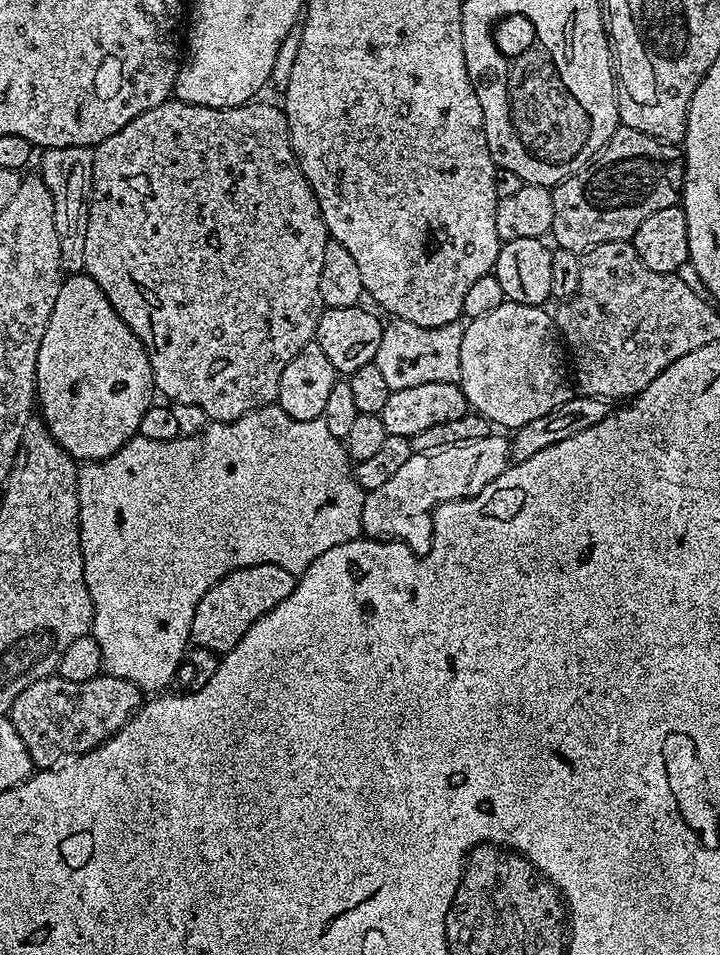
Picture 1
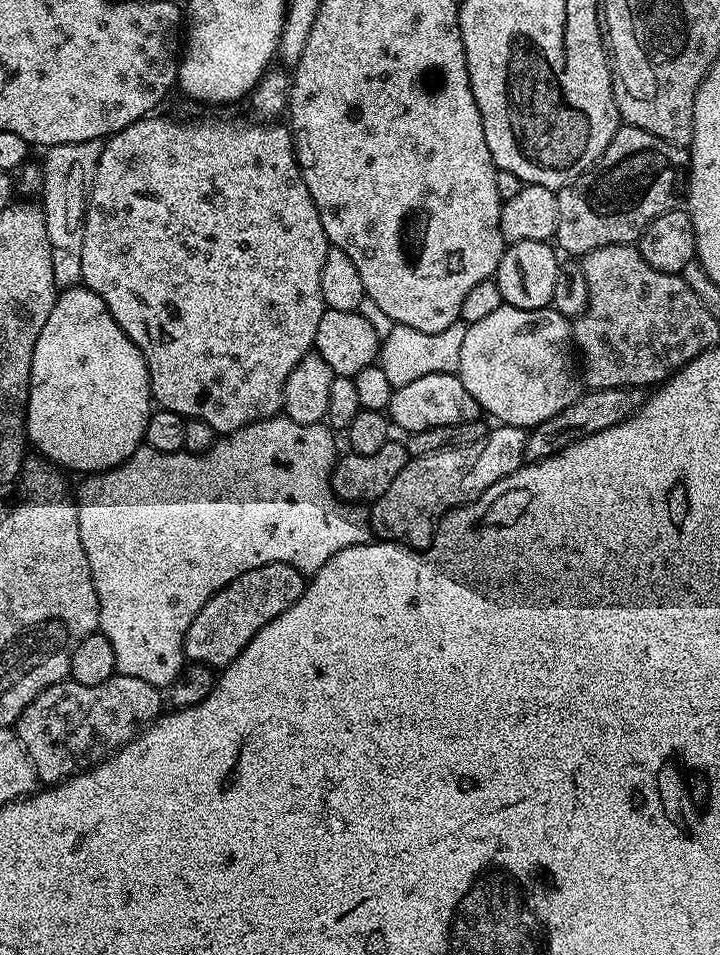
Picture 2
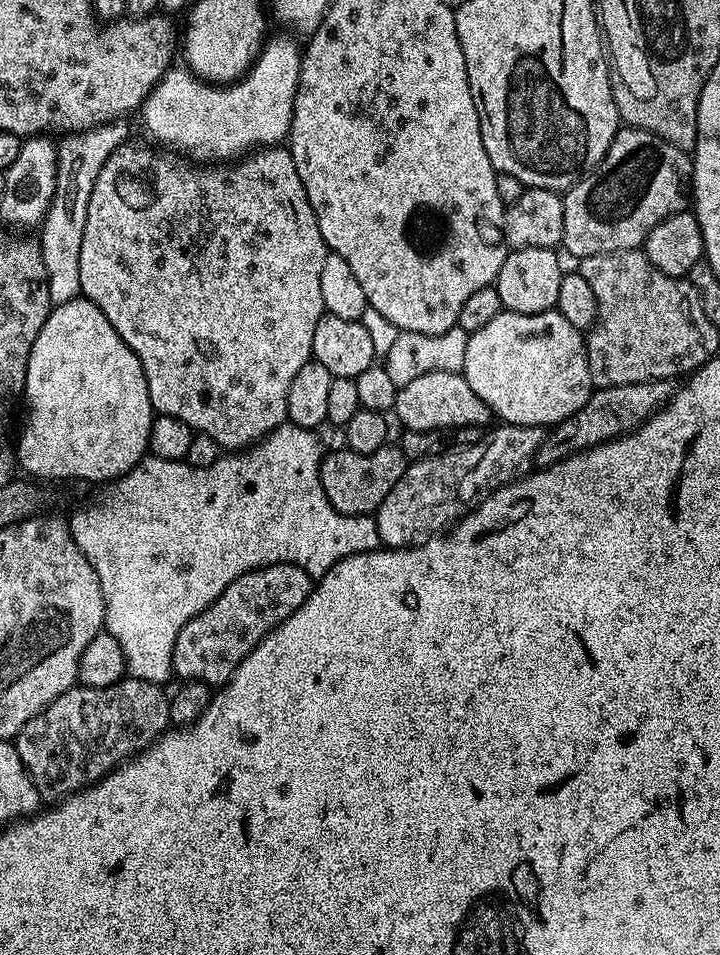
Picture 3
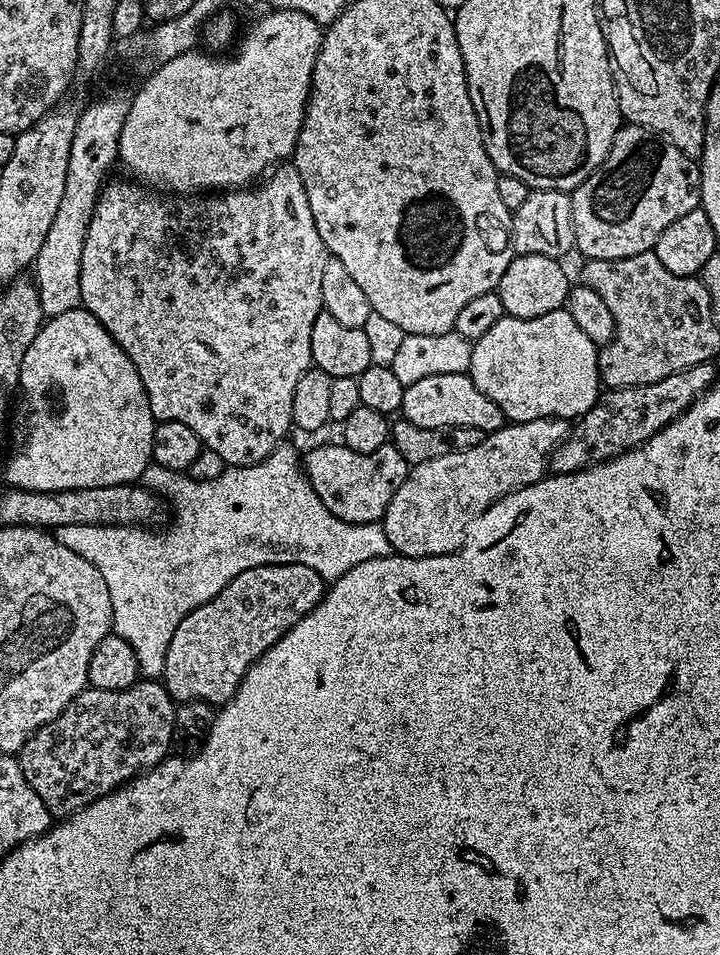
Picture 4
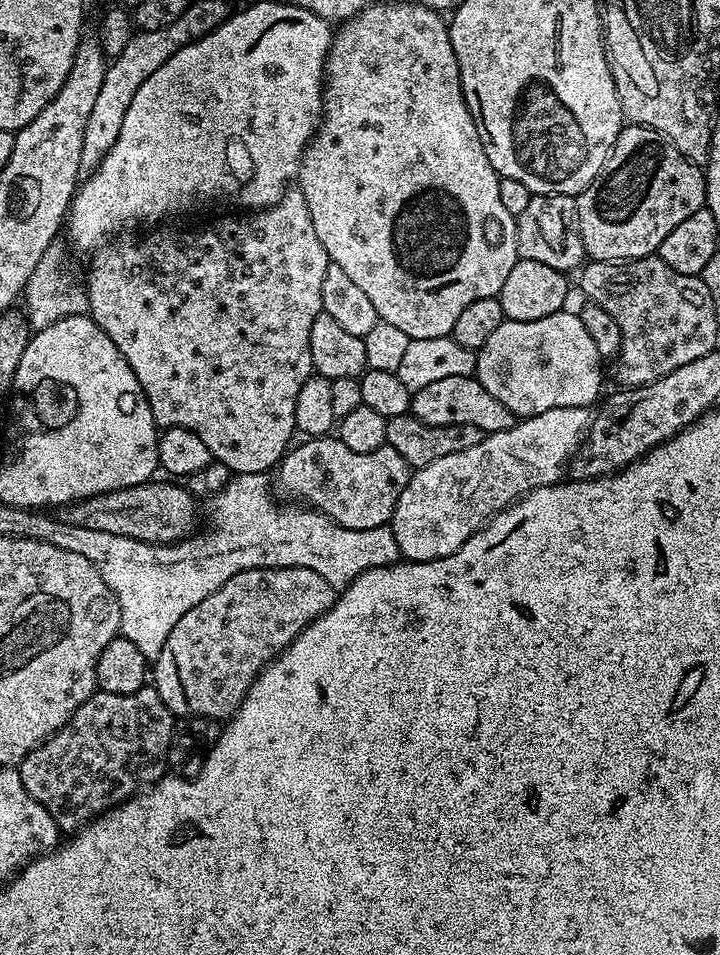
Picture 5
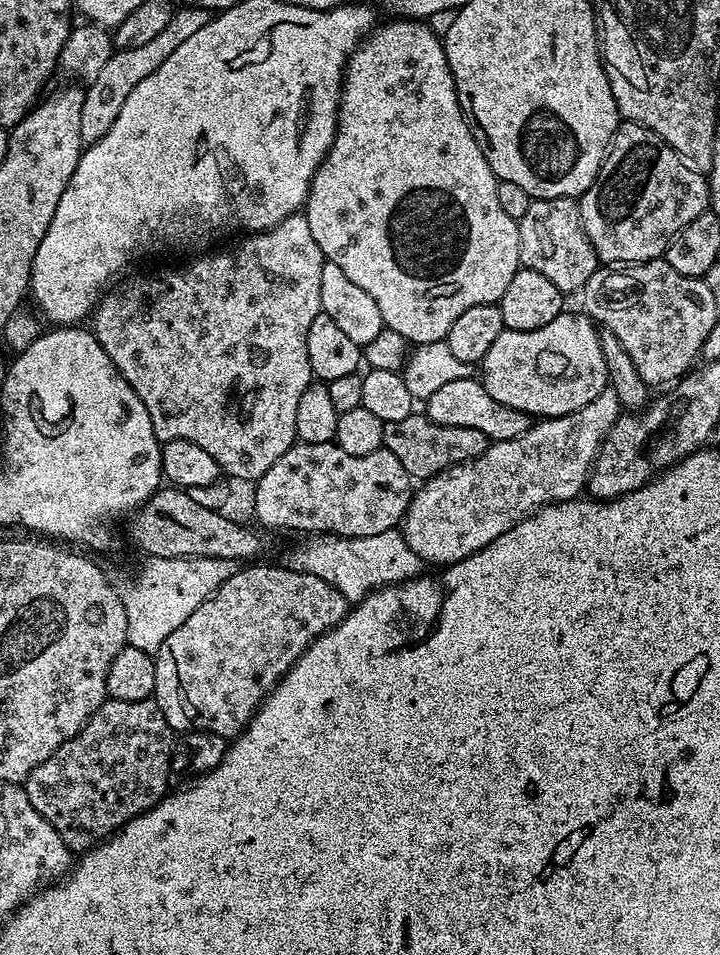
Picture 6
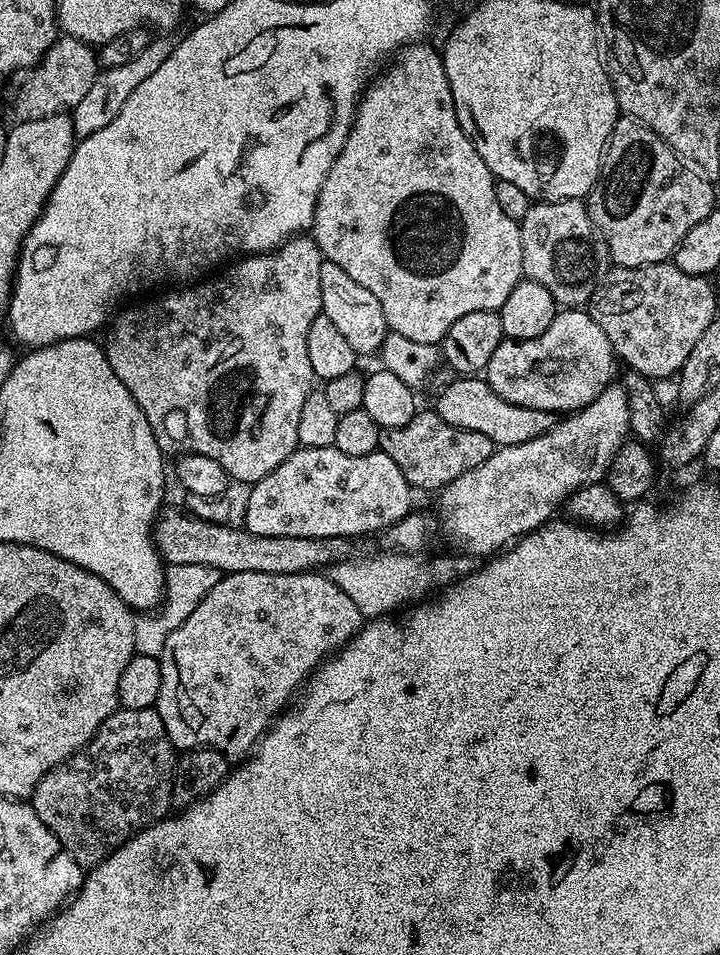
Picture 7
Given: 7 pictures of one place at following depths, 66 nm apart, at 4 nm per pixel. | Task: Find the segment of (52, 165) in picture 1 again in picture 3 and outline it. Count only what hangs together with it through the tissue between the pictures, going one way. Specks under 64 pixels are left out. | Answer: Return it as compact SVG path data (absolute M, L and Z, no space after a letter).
M111 120L109 124L87 128L85 132L67 133L59 141L56 149L58 174L54 198L44 216L44 223L38 228L42 262L46 266L48 293L53 305L65 304L81 295L82 233L86 230L86 210L90 206L90 190L94 190L94 182L98 182L98 170L106 166L106 158L110 158L112 151L129 139L126 125L124 120Z

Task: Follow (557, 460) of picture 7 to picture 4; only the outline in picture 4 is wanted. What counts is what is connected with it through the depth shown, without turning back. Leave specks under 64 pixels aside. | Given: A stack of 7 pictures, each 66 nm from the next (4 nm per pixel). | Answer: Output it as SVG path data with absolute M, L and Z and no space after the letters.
M553 416L521 424L512 422L496 432L487 433L484 440L478 442L478 446L470 446L470 450L442 454L442 458L415 465L402 486L398 486L398 494L394 494L390 506L386 506L382 521L393 553L401 556L441 556L455 552L462 546L464 531L470 522L474 522L474 518L483 514L495 500L544 479L548 472L548 456L557 444L563 442L569 427L569 421L555 420Z

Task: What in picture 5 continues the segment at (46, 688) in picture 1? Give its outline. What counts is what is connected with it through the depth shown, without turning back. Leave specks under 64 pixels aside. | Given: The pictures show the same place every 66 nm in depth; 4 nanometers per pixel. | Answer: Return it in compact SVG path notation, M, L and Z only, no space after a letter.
M145 686L134 694L110 694L97 690L90 699L82 702L82 706L56 733L20 761L18 771L22 786L26 786L30 798L46 806L50 818L54 818L63 833L75 833L103 812L120 807L125 800L166 775L168 747L174 735L172 723L172 711L166 702L162 702L155 687Z

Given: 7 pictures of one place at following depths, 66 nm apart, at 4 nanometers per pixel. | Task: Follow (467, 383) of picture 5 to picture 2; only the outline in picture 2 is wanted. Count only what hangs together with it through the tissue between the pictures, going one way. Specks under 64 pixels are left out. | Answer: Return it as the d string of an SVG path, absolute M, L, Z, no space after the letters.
M425 374L415 382L406 382L406 386L392 389L392 397L386 409L386 415L393 425L396 424L404 434L430 430L438 426L454 426L455 424L469 424L481 419L480 403L462 386L459 375Z

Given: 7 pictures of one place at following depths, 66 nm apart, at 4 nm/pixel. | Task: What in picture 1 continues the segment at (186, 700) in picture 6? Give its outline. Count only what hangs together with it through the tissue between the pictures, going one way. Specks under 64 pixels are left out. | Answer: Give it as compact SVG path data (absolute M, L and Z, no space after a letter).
M273 564L246 566L226 574L217 584L210 586L206 594L202 594L198 610L194 610L191 643L217 654L234 650L234 646L242 642L242 634L246 634L262 614L290 598L290 590L294 590L296 582L297 577L290 570L282 570L282 566Z

